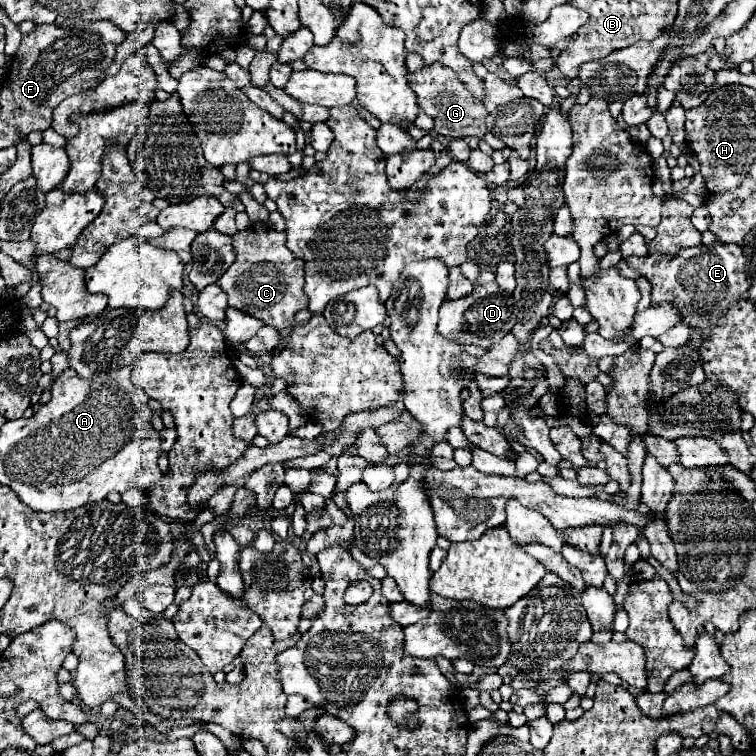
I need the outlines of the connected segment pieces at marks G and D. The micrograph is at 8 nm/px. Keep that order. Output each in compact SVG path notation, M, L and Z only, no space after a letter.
M439 63L425 65L423 69L419 69L415 73L407 73L407 81L417 95L419 107L429 117L435 119L433 133L437 133L439 137L445 137L447 141L463 139L463 137L479 137L481 139L487 133L485 117L489 115L489 111L485 109L485 105L481 101L477 101L477 99L473 99L473 95L469 95L469 91L457 79L457 73L453 69L439 65Z
M497 283L487 285L475 285L475 289L457 299L457 301L445 301L439 309L439 333L447 337L449 341L461 343L461 345L477 345L477 347L493 347L493 343L499 343L517 323L515 313L515 301L513 295L507 291L501 291Z

